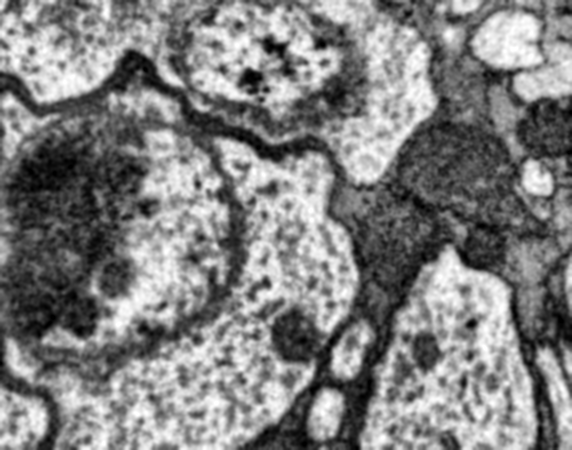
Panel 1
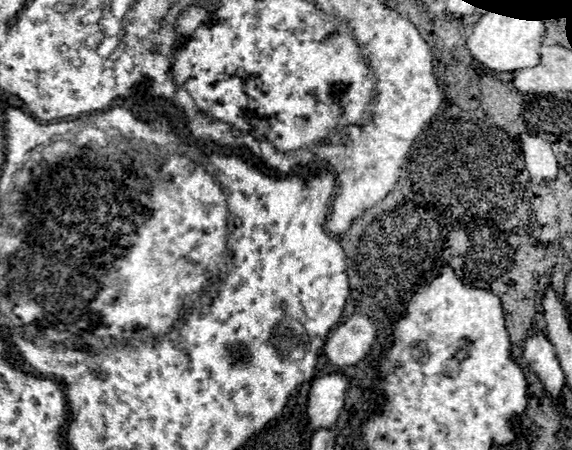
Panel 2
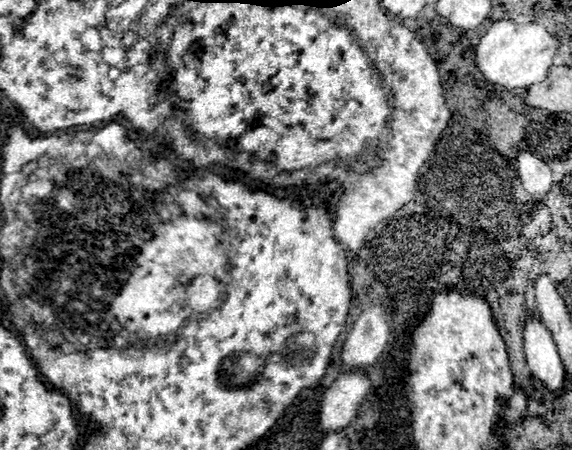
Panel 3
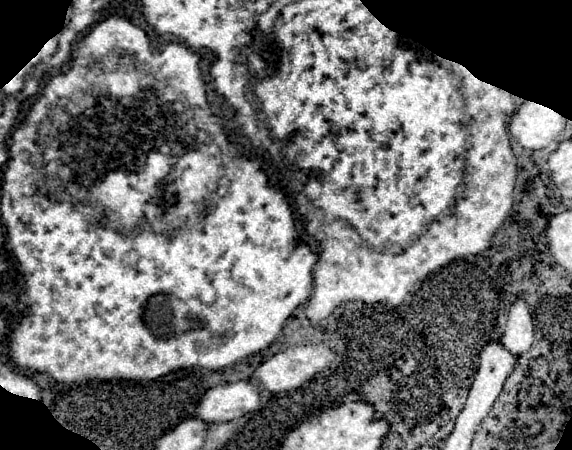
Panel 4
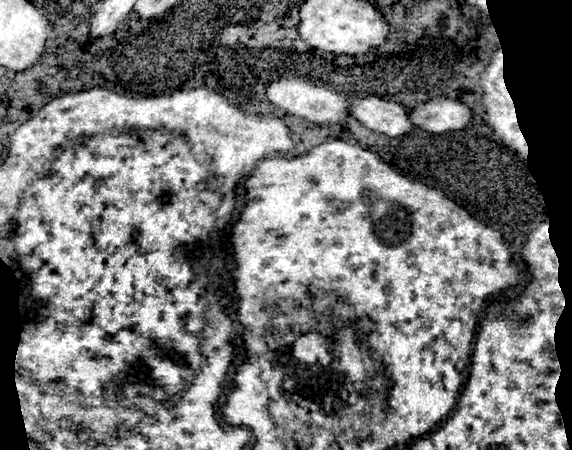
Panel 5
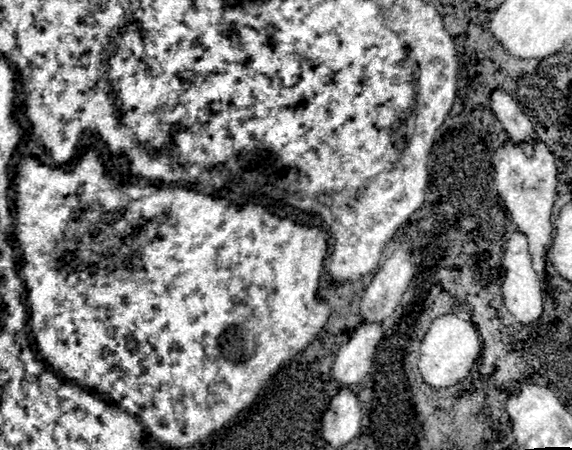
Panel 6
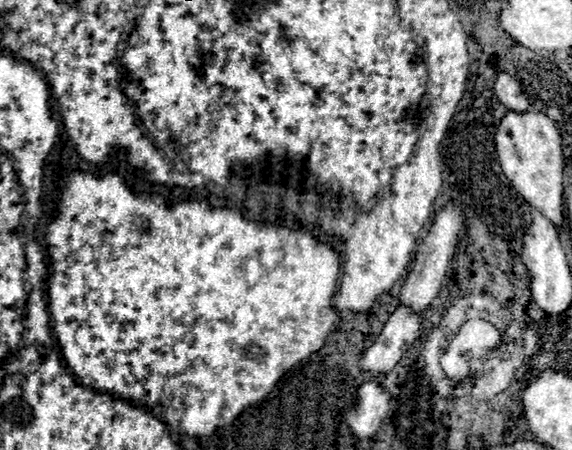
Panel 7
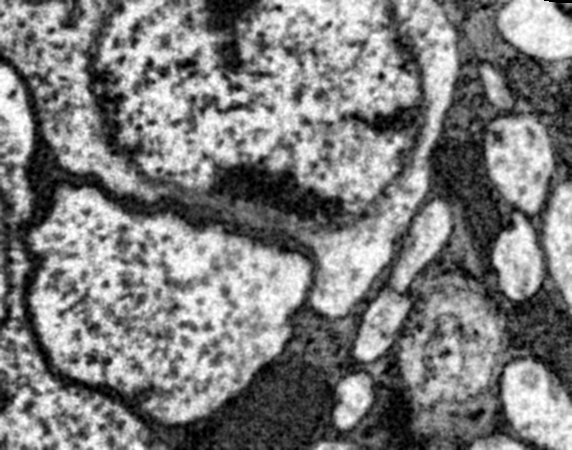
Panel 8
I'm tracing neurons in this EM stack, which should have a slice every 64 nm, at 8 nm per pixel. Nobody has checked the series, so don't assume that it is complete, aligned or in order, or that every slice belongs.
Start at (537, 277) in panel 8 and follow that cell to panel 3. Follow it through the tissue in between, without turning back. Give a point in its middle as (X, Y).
(543, 357)

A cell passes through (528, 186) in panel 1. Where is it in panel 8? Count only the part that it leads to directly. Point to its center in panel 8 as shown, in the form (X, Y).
(497, 94)

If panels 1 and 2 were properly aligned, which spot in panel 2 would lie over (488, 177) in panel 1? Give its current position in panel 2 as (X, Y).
(495, 167)

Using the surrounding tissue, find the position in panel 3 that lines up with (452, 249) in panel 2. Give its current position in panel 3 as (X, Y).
(452, 254)

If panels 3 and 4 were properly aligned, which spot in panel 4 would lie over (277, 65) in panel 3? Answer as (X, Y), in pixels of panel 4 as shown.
(374, 98)

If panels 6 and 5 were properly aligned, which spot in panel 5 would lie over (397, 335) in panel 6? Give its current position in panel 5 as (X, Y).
(337, 75)

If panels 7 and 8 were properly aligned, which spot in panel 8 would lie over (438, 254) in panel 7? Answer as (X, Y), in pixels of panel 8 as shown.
(414, 254)

